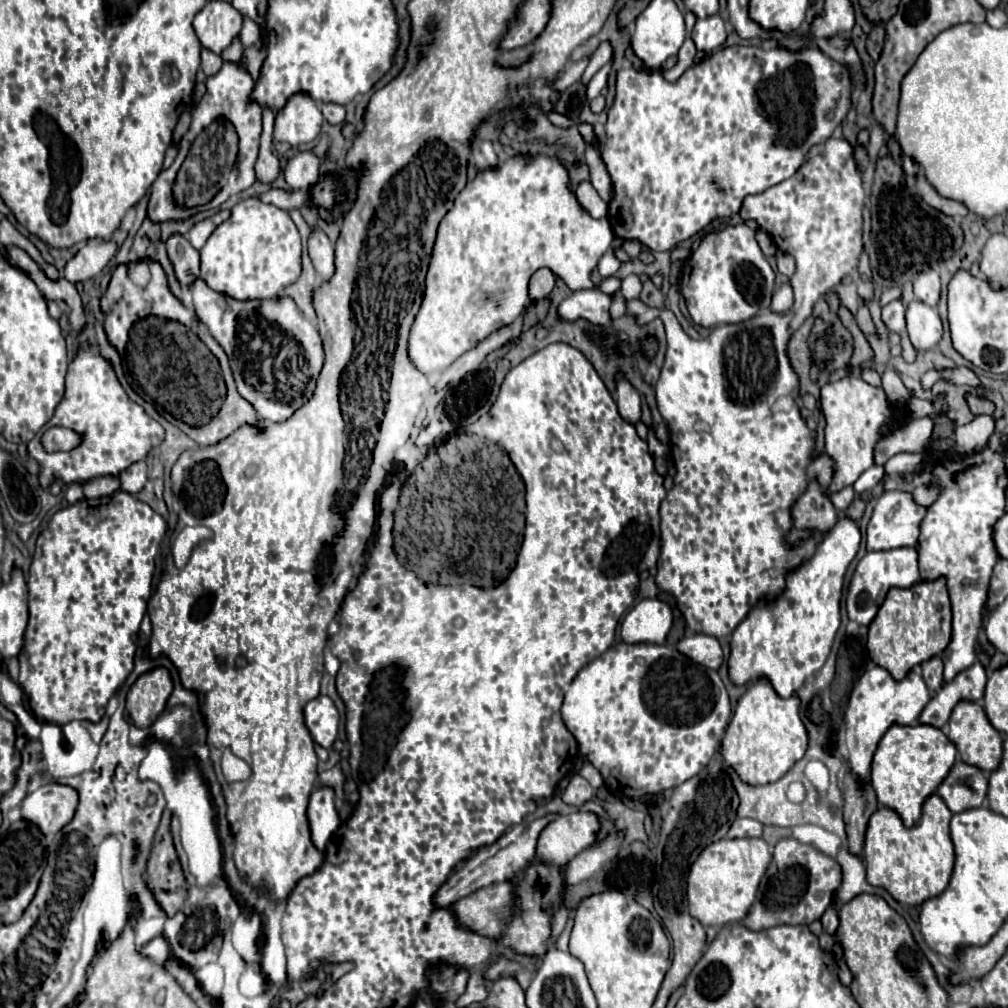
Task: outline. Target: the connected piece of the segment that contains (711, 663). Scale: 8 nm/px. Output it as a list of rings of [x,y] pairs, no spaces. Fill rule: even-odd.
[[[696,634],[690,638],[682,638],[678,642],[678,650],[692,658],[694,662],[708,666],[712,670],[718,670],[724,664],[724,654],[722,646],[714,636],[708,634]]]

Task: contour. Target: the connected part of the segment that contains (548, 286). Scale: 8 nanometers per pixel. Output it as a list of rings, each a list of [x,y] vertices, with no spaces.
[[[540,268],[530,278],[530,298],[532,300],[542,300],[554,290],[554,286],[556,286],[556,276],[552,274],[552,270]]]

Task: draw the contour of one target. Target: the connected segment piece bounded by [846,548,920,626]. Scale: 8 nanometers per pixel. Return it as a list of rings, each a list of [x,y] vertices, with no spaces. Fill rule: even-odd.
[[[896,548],[896,550],[886,550],[886,552],[868,552],[856,566],[856,572],[852,576],[848,596],[846,596],[846,610],[848,618],[856,620],[858,624],[868,626],[878,608],[882,606],[886,594],[890,588],[912,588],[914,584],[920,582],[918,574],[918,556],[914,548]]]

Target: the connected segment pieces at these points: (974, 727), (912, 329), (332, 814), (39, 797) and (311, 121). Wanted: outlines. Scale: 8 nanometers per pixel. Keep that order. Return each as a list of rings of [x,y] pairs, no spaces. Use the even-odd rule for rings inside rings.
[[[958,702],[956,704],[956,708],[952,710],[952,716],[950,716],[950,734],[948,734],[948,738],[956,744],[962,762],[966,762],[970,766],[976,766],[980,770],[986,770],[986,772],[992,772],[1000,766],[1002,736],[990,724],[990,720],[986,718],[986,712],[982,710],[980,704],[976,704],[976,702]]]
[[[910,302],[906,308],[906,324],[910,342],[916,350],[932,350],[942,340],[944,328],[938,310],[924,302]]]
[[[318,786],[312,792],[308,804],[308,822],[314,846],[318,850],[324,850],[328,840],[340,826],[338,812],[334,808],[334,790],[330,786]]]
[[[60,782],[42,784],[22,800],[22,818],[36,824],[46,836],[60,832],[78,806],[78,794],[72,786]]]
[[[296,94],[276,114],[274,140],[290,146],[312,142],[322,128],[322,112],[316,102],[306,94]]]

